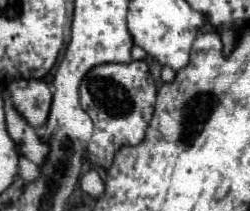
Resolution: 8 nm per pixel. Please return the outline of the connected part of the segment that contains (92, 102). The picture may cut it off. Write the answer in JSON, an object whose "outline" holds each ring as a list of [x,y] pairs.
{"outline":[[[131,61],[127,65],[121,63],[105,63],[105,65],[97,65],[93,67],[81,81],[79,85],[79,99],[81,99],[81,107],[83,111],[93,119],[95,129],[93,129],[93,137],[89,141],[87,147],[87,157],[93,165],[109,169],[113,163],[115,153],[123,147],[123,145],[139,145],[145,137],[145,129],[153,117],[153,105],[155,105],[155,85],[153,79],[149,75],[149,67],[145,61]]]}

